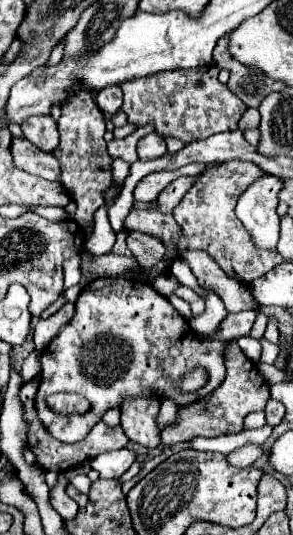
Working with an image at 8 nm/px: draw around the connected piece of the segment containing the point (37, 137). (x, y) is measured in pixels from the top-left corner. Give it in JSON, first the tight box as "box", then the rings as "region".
{"box":[22,116,60,154],"region":[[[34,116],[22,124],[22,130],[36,148],[48,154],[52,154],[52,150],[56,150],[56,146],[60,144],[58,128],[52,116]]]}

